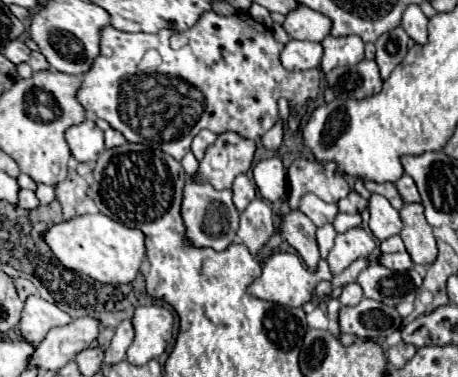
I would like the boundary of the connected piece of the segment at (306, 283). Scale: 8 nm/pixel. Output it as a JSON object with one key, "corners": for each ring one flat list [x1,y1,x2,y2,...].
{"corners":[[272,253,262,267,262,275,258,279,252,281,252,285,248,287,248,293,264,299,264,301,272,301,272,303,280,303,280,305,288,305,288,307,302,307,306,301,312,299,312,291,316,287,316,283,320,281,331,281,333,275,329,269,327,262,321,259,318,263,316,271,310,271,304,267,304,263,300,261,298,255,294,253]]}

